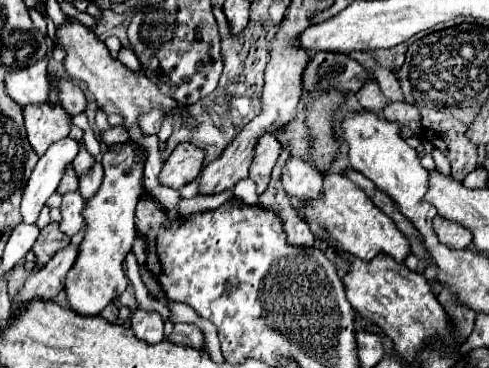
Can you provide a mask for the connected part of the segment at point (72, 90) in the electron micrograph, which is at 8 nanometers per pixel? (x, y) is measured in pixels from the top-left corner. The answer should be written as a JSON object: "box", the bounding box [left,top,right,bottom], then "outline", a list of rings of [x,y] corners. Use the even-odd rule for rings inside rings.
{"box":[52,76,88,116],"outline":[[[52,76],[52,78],[54,78],[54,82],[58,84],[62,108],[64,108],[70,116],[76,116],[76,114],[86,112],[88,100],[86,100],[84,92],[82,92],[74,82],[70,82],[68,78],[58,78],[58,76]]]}

